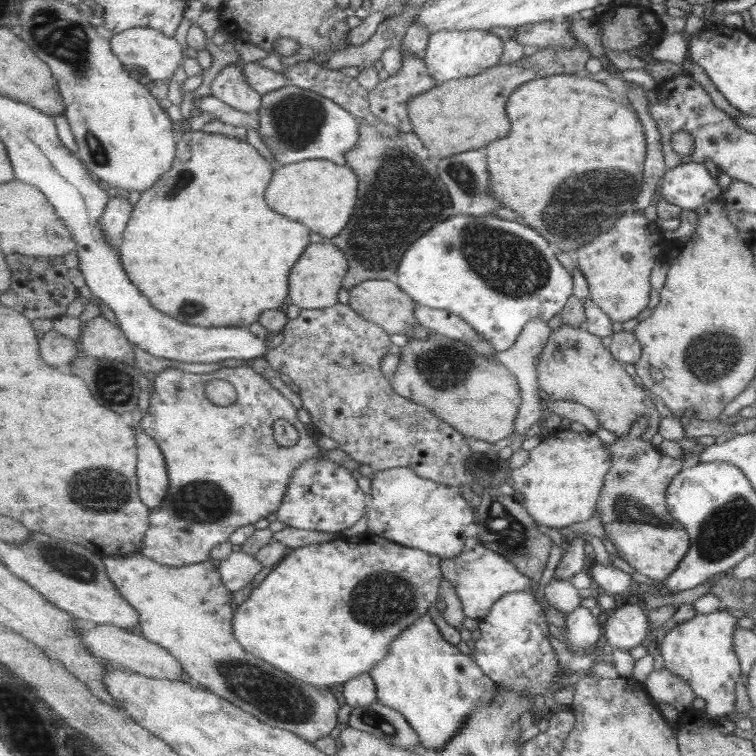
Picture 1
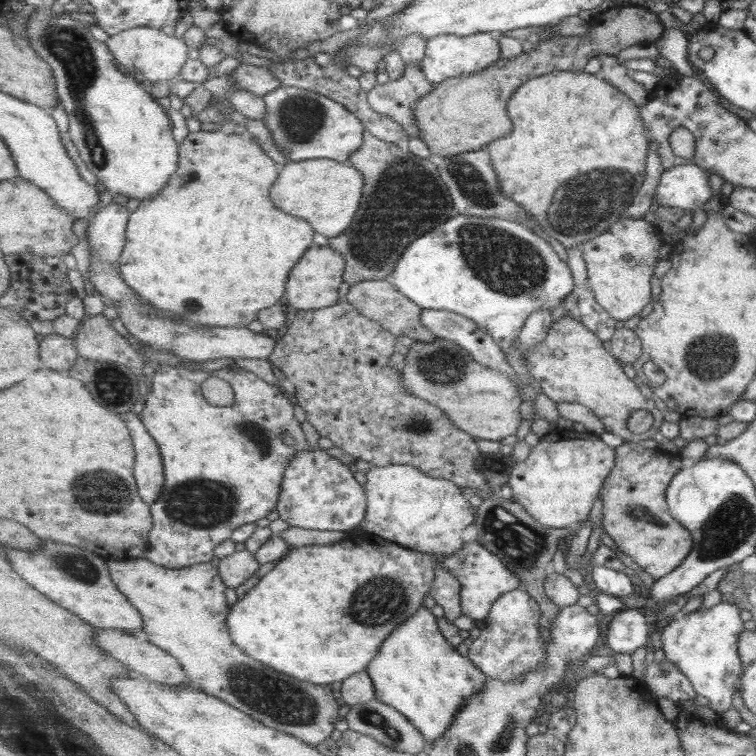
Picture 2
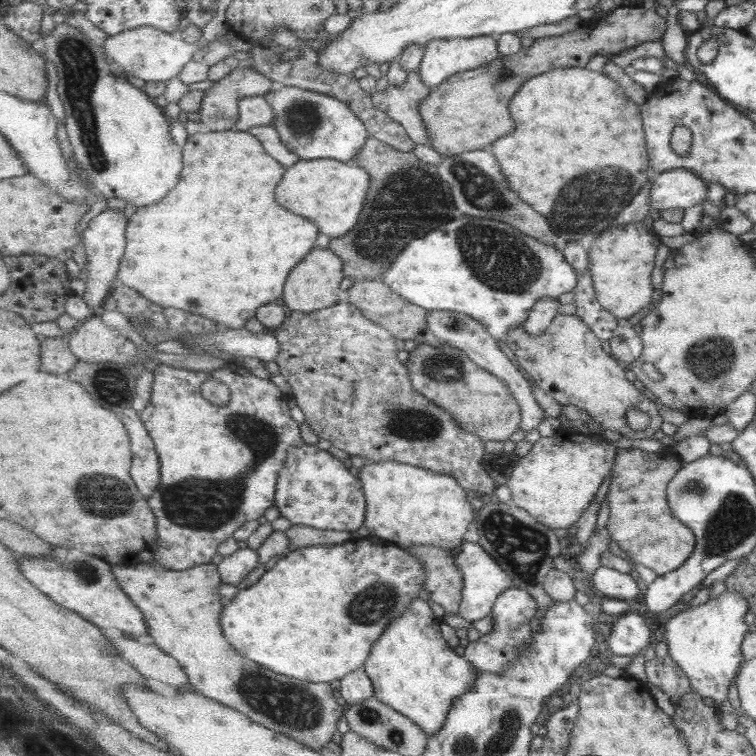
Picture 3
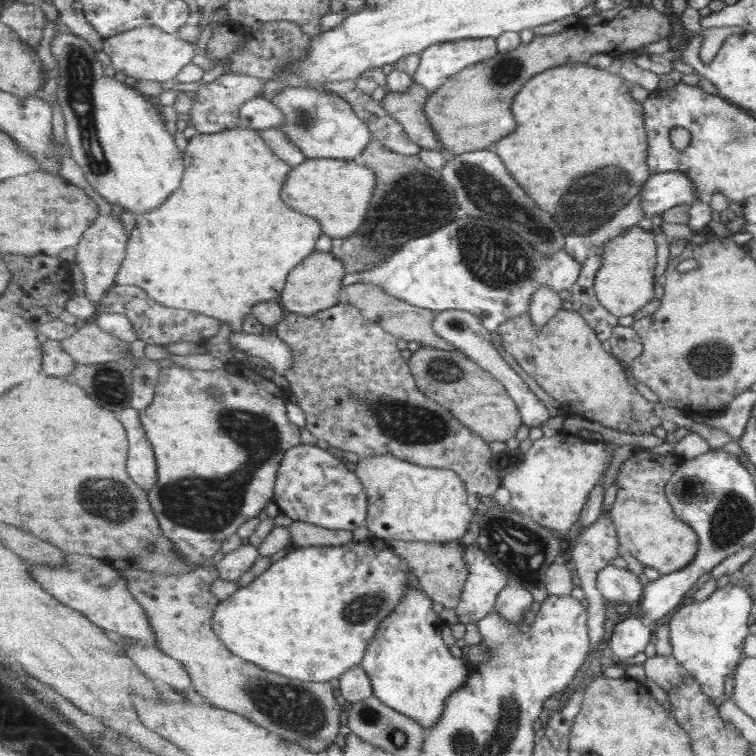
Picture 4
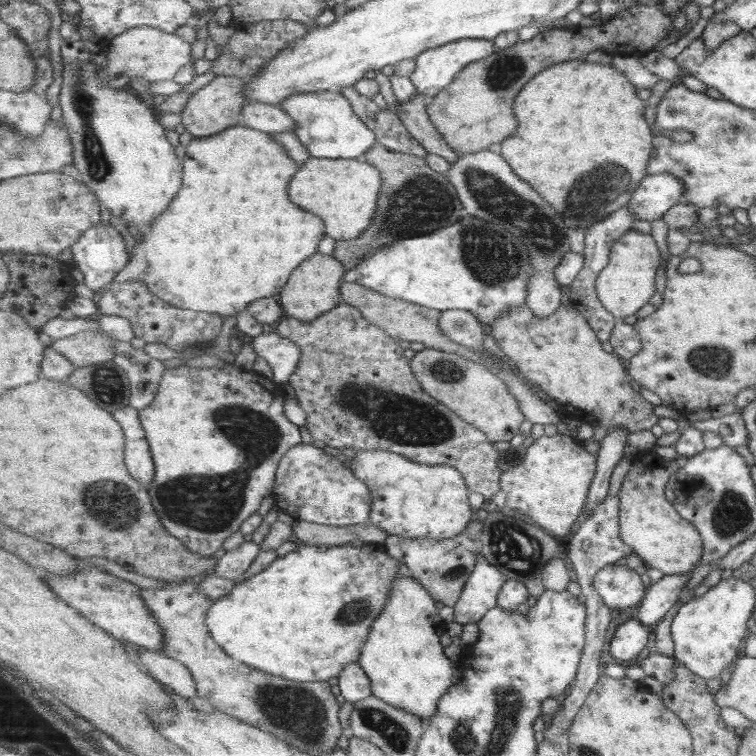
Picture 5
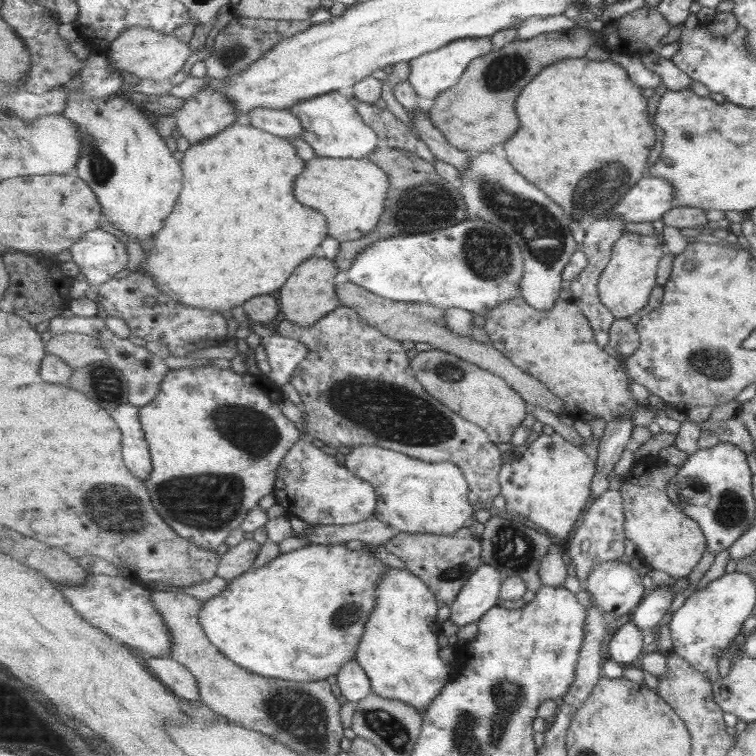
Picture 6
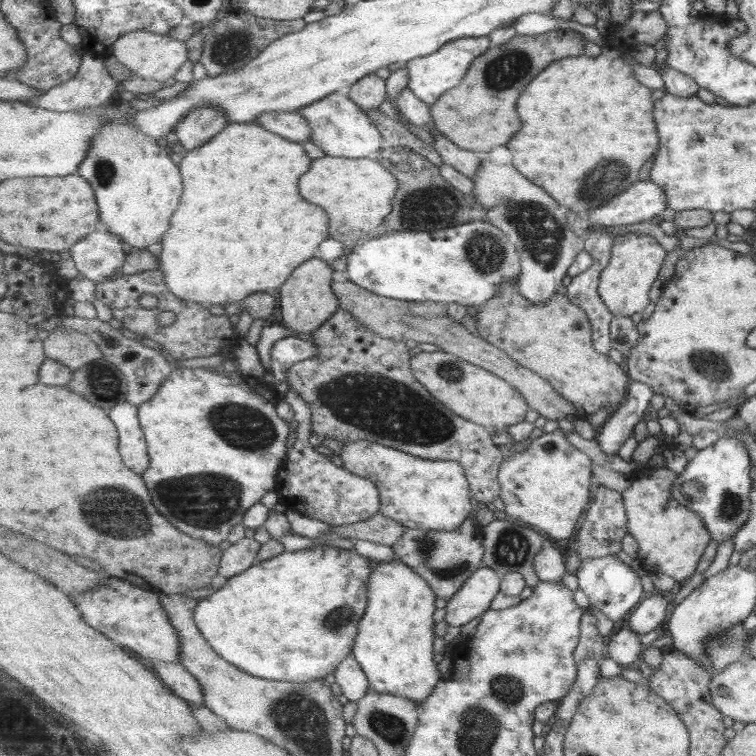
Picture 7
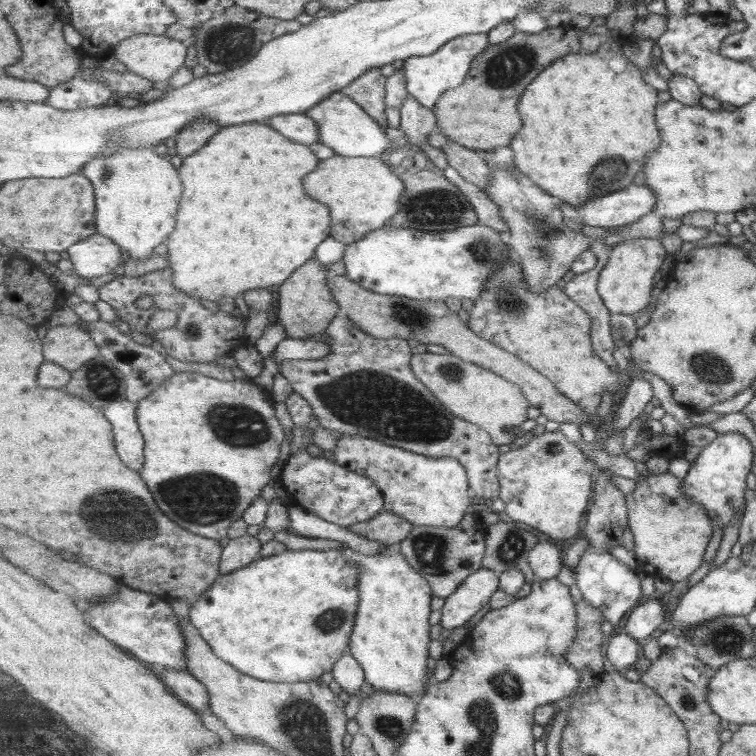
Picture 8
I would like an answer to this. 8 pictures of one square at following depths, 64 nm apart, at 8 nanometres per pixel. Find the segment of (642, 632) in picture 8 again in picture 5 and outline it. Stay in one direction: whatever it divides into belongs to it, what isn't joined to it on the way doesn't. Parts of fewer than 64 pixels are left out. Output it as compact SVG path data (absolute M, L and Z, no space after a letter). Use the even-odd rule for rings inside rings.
M691 571L685 574L663 575L659 580L649 584L648 591L638 604L637 618L641 625L652 628L664 619L665 612L678 601L679 593L688 585Z

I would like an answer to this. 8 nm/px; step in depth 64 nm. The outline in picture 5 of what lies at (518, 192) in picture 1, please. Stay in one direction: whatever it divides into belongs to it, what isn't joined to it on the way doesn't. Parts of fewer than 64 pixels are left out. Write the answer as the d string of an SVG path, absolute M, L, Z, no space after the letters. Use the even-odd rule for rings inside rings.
M570 60L564 63L553 65L535 75L521 90L521 96L517 96L517 104L514 108L517 112L517 120L520 121L521 128L503 142L501 155L507 162L512 164L513 171L533 188L536 188L543 197L568 220L569 226L583 227L589 229L594 223L600 222L612 215L613 212L625 207L632 196L633 191L639 187L639 183L645 177L645 164L651 152L651 130L643 120L643 102L635 96L635 88L631 86L631 81L625 73L617 69L612 63L597 64L582 60Z

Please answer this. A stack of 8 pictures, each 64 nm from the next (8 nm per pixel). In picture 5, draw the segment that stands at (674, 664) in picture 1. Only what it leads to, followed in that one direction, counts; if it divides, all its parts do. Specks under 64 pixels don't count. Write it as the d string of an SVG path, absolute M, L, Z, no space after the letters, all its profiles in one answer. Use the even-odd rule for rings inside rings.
M729 577L719 579L705 593L694 595L677 610L670 623L670 638L673 643L673 657L689 671L703 679L706 690L715 696L723 669L731 668L741 655L743 640L749 631L746 628L755 602L755 591L744 580Z

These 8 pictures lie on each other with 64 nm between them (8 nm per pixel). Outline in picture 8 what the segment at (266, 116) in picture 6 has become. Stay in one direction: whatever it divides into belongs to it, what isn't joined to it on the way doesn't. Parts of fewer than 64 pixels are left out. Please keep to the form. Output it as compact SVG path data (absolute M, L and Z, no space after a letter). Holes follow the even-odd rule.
M307 113L281 114L266 122L297 143L312 145L320 141L319 127Z

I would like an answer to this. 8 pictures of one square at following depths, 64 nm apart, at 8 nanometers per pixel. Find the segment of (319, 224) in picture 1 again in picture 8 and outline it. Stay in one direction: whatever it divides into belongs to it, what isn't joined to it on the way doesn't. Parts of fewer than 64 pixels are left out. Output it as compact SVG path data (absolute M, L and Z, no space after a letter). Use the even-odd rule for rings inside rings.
M335 155L319 163L317 171L311 172L304 177L305 191L313 197L314 200L328 205L332 210L332 237L343 242L351 244L359 241L369 234L369 231L383 228L389 218L393 218L401 210L401 200L405 194L405 182L402 178L391 172L386 159L377 157L353 157Z

